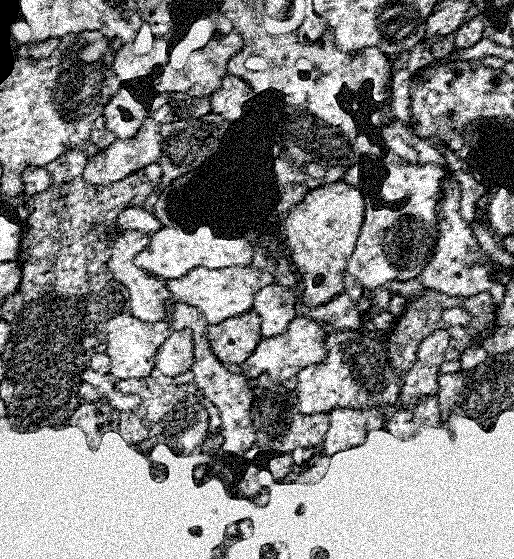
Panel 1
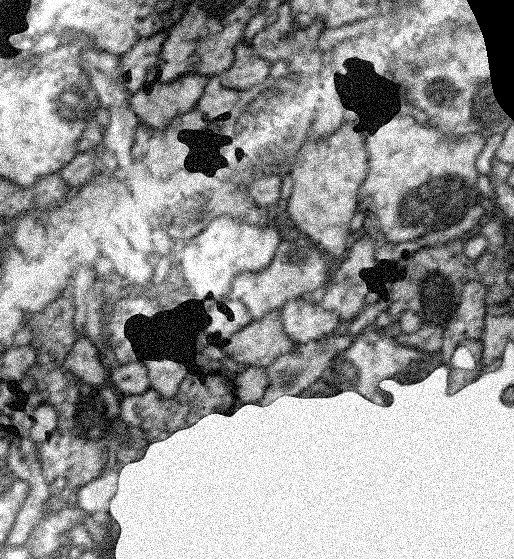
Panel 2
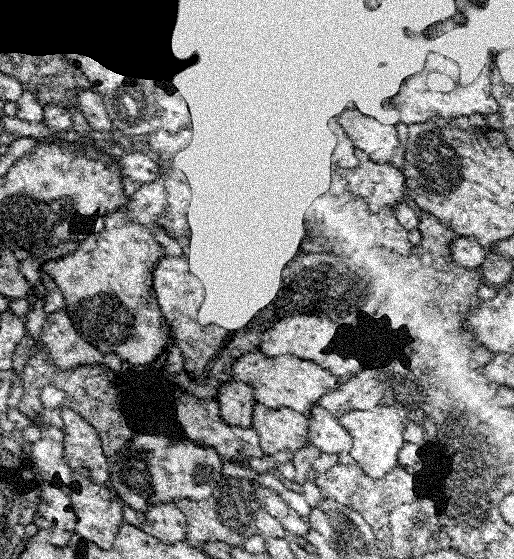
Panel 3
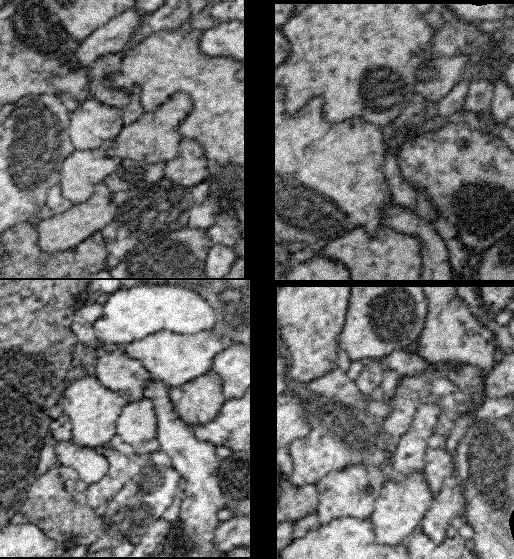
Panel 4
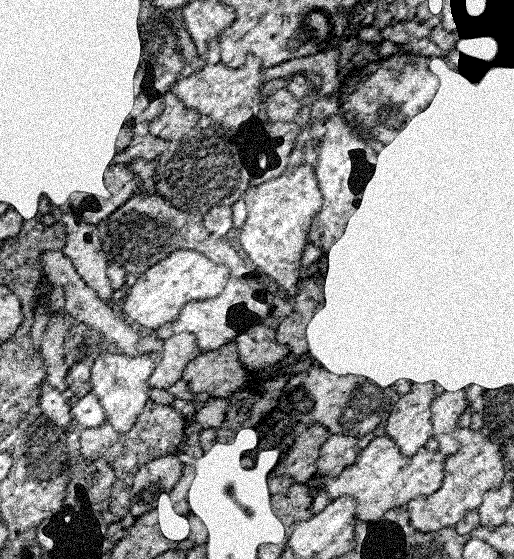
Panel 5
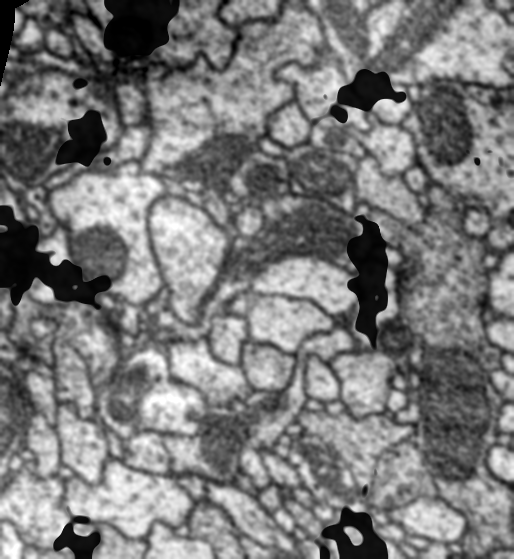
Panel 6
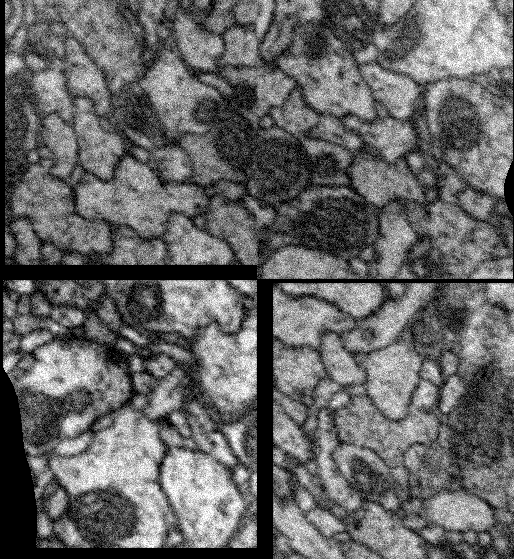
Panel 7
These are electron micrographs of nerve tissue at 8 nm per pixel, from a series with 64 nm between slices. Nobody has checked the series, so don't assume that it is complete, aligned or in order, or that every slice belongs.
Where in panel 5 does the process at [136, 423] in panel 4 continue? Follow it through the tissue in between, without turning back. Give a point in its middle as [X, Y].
[177, 352]

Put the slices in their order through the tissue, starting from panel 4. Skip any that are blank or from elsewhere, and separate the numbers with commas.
4, 1, 6, 3, 7, 5, 2

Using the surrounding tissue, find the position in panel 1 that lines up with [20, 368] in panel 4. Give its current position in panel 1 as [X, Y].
[57, 301]

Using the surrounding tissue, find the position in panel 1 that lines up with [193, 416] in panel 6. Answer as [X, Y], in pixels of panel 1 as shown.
[304, 395]

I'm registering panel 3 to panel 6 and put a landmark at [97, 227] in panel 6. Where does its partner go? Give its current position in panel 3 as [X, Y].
[104, 293]

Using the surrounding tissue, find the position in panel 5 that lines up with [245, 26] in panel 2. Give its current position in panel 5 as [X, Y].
[176, 73]

